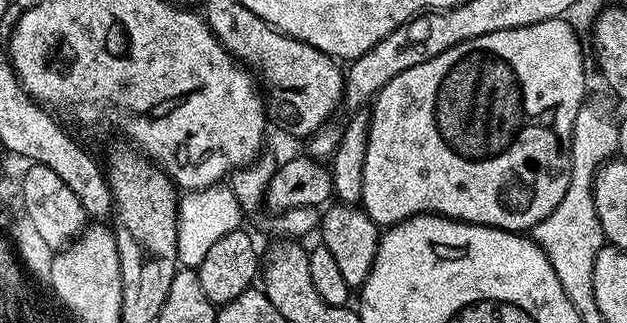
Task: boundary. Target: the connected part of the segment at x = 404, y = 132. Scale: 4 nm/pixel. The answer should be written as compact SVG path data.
M555 16L542 22L534 22L530 26L518 26L514 30L494 30L494 34L482 34L478 38L458 42L458 46L450 46L450 50L430 58L430 62L422 62L422 66L410 66L410 70L398 74L398 78L391 80L382 91L376 93L370 108L360 204L364 213L377 226L401 224L411 216L449 216L452 220L465 220L467 224L484 224L487 228L501 228L507 232L524 234L551 214L554 206L562 202L566 186L570 186L574 118L578 118L578 110L584 105L584 87L588 84L584 77L584 48L580 45L580 36L566 21L567 19Z

